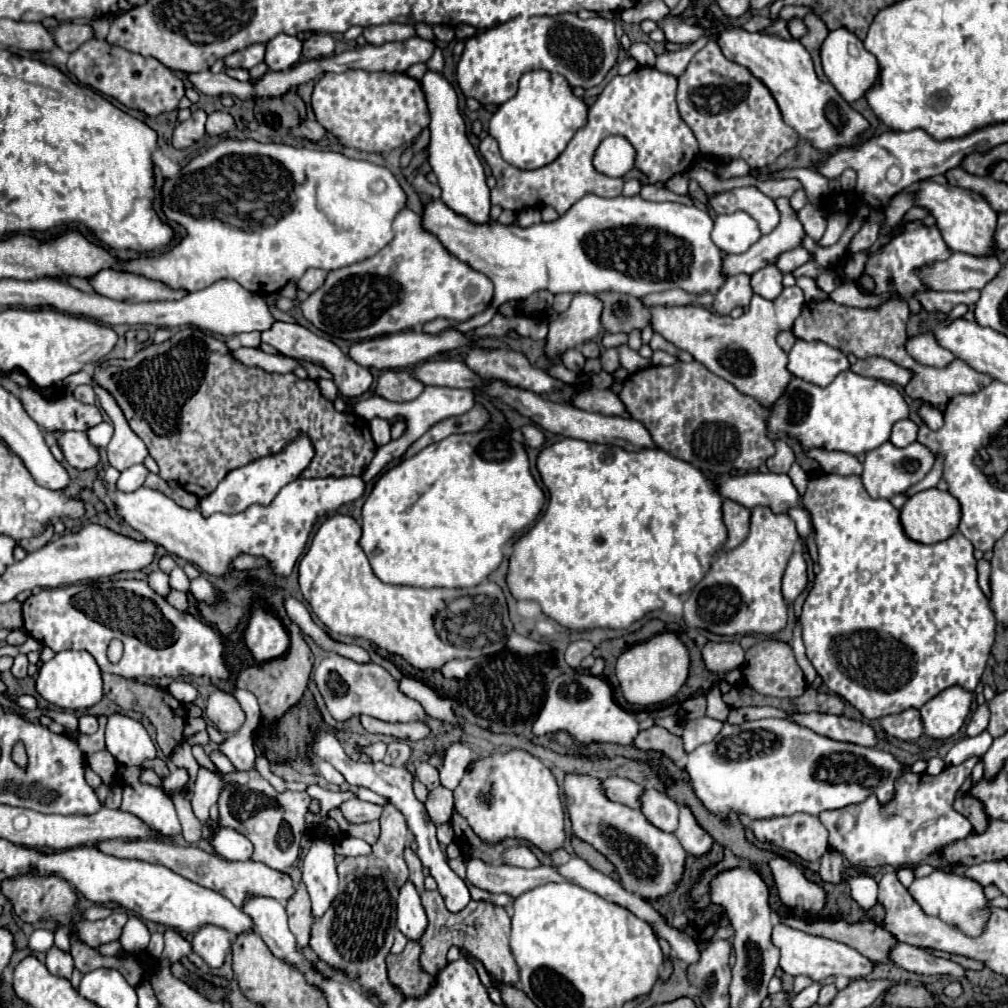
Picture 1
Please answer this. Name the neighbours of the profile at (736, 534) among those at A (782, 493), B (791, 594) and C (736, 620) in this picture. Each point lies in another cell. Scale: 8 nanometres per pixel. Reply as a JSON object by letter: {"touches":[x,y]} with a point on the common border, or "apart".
{"A":{"touches":[738,502]},"B":"apart","C":{"touches":[746,535]}}

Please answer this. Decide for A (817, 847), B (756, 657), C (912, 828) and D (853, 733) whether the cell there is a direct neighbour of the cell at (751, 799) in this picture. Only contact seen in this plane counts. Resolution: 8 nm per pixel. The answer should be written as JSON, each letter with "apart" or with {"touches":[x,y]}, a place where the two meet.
{"A":{"touches":[786,815]},"B":"apart","C":{"touches":[894,789]},"D":{"touches":[831,738]}}

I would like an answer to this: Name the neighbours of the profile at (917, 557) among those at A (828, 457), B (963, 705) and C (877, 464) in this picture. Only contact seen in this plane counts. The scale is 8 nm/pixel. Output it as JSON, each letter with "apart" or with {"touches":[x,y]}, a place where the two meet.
{"A":{"touches":[842,474]},"B":{"touches":[945,690]},"C":{"touches":[868,492]}}

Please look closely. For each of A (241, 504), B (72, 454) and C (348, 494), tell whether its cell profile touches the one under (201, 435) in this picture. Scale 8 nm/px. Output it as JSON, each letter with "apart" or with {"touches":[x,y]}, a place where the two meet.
{"A":{"touches":[265,456]},"B":"apart","C":{"touches":[330,476]}}

